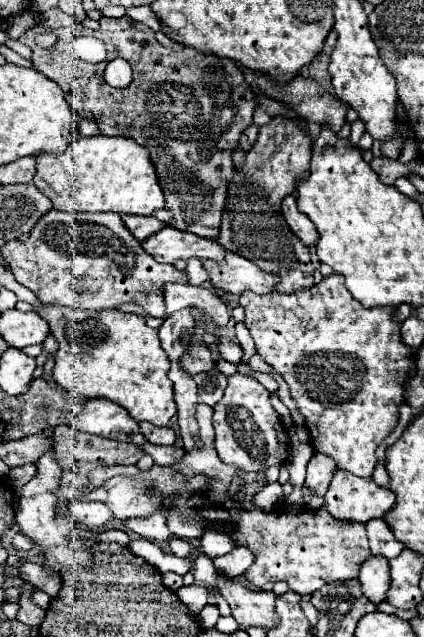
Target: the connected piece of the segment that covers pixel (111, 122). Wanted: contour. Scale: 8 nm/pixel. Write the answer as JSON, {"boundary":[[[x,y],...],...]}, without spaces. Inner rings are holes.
{"boundary":[[[130,16],[102,18],[98,30],[86,28],[86,36],[94,36],[106,44],[108,56],[98,64],[90,64],[68,52],[70,30],[58,30],[58,42],[52,48],[36,44],[40,32],[46,32],[46,28],[36,26],[24,32],[20,42],[34,52],[34,68],[62,86],[74,118],[96,120],[100,134],[132,136],[150,148],[166,196],[166,208],[154,212],[154,216],[172,228],[204,238],[218,238],[228,198],[228,180],[236,172],[232,154],[238,148],[242,132],[252,124],[258,106],[256,94],[238,64],[194,48],[184,48],[182,52],[168,50],[154,38],[148,26]],[[116,56],[128,60],[134,70],[134,80],[126,88],[114,88],[102,76],[106,64]]]}

